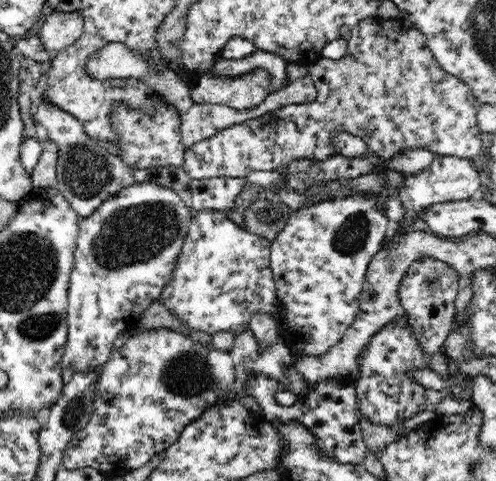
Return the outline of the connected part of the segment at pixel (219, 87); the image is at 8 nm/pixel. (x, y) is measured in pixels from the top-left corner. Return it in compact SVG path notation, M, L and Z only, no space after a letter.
M263 70L239 79L214 78L209 71L195 86L189 86L189 95L197 104L222 104L241 111L257 108L269 93L270 76Z

